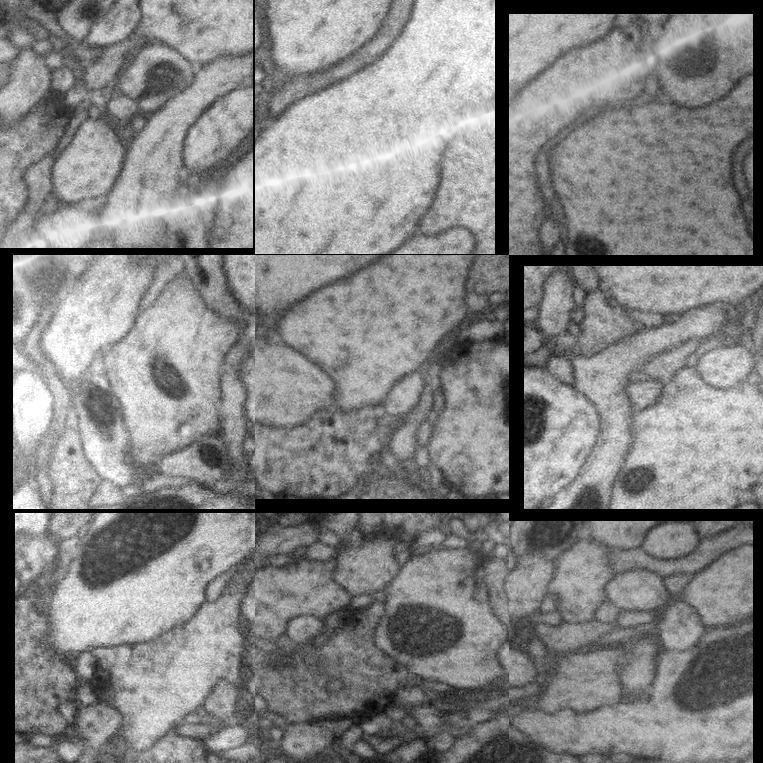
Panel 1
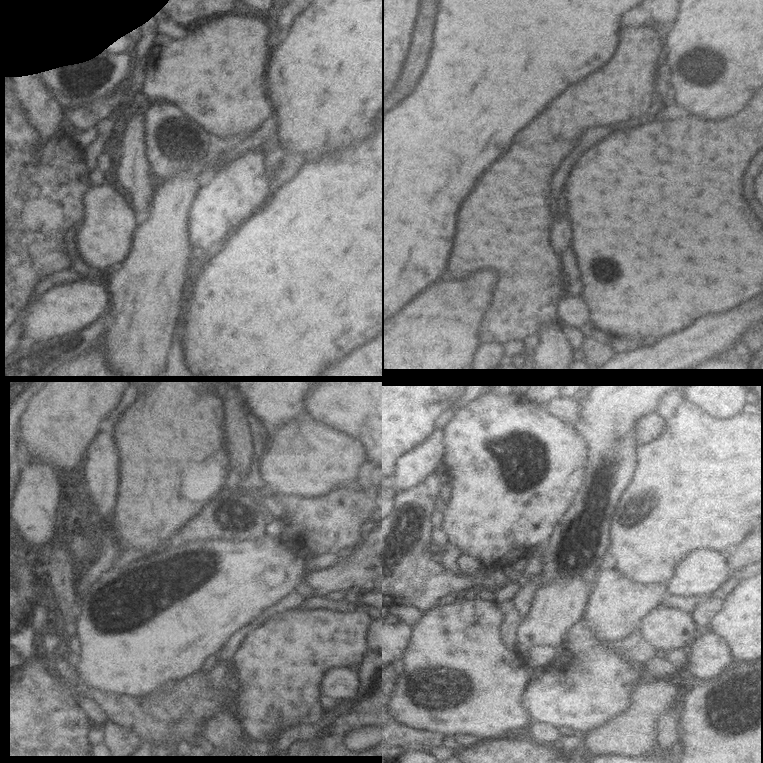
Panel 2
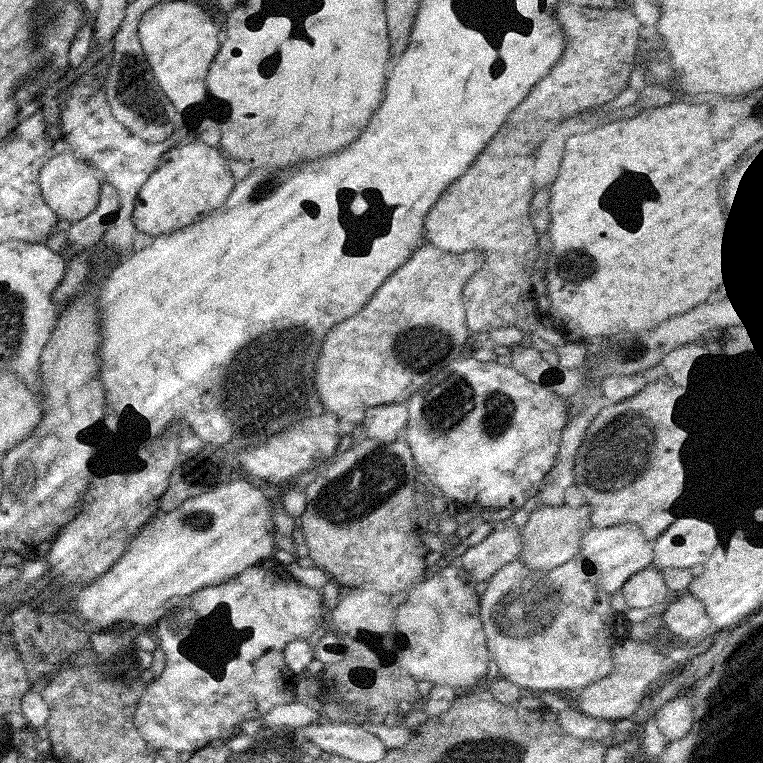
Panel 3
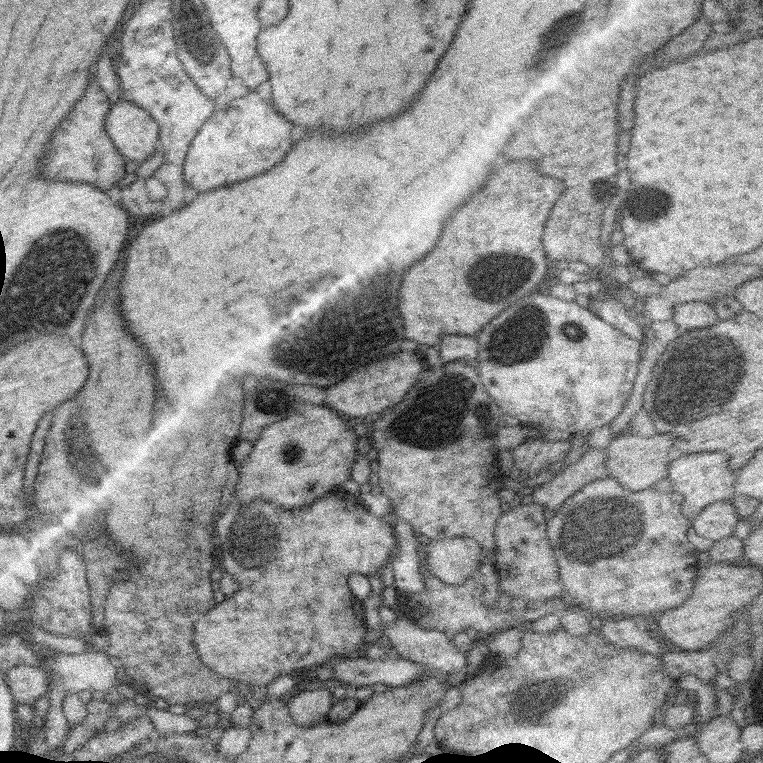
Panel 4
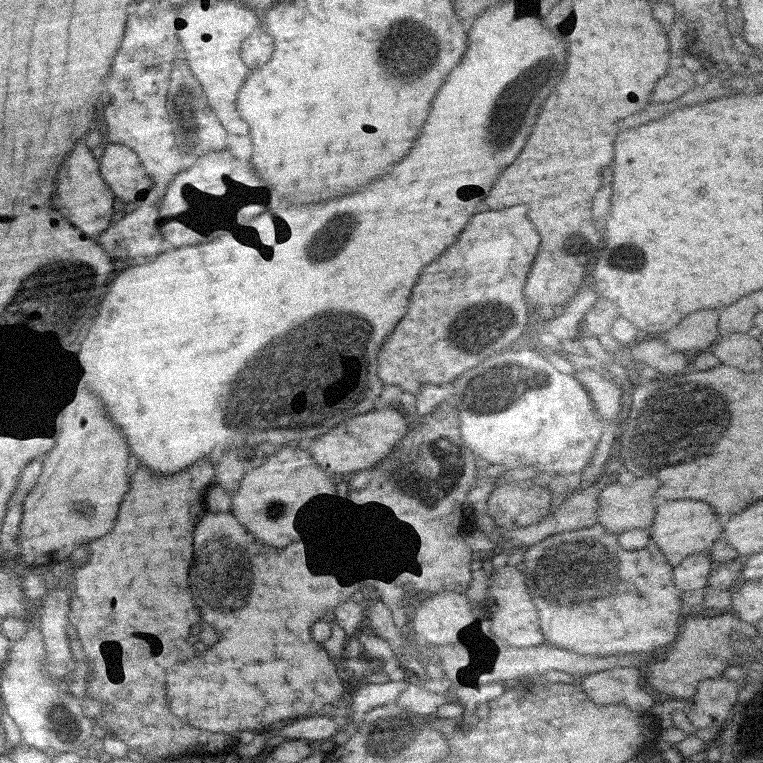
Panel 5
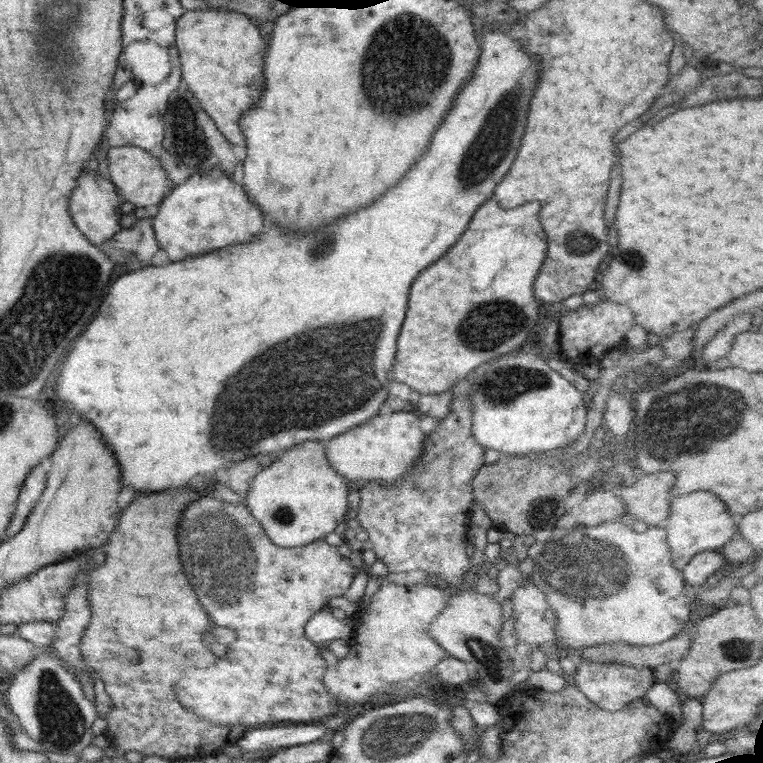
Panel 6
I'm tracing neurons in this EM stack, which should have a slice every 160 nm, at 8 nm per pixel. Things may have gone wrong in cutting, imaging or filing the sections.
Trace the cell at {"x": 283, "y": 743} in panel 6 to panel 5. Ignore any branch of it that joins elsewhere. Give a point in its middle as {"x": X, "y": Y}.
{"x": 321, "y": 728}

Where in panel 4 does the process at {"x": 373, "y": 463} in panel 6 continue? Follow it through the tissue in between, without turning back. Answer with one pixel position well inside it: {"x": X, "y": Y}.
{"x": 366, "y": 394}

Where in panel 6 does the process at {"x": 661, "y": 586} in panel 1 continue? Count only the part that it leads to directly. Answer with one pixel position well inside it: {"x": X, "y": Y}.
{"x": 697, "y": 572}

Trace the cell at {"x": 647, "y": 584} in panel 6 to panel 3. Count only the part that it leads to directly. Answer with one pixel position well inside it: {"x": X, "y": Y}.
{"x": 549, "y": 630}

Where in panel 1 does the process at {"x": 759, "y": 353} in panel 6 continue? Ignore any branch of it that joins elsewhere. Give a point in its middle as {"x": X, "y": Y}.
{"x": 724, "y": 367}

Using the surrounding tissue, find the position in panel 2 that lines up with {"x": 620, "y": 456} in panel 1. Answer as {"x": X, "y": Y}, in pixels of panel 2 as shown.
{"x": 606, "y": 496}

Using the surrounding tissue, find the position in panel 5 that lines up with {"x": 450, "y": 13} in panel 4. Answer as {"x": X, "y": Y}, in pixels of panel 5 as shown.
{"x": 433, "y": 52}

